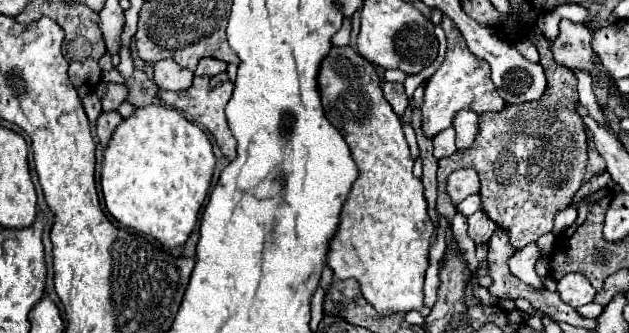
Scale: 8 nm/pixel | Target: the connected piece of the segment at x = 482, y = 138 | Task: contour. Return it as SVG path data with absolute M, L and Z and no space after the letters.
M538 26L530 40L540 52L540 64L546 70L548 90L544 98L526 104L506 104L500 112L480 116L480 134L466 152L454 152L452 160L480 174L480 196L484 212L510 234L514 248L536 242L554 226L554 216L568 208L580 190L588 162L588 130L572 106L578 100L578 78L552 58L550 42Z

